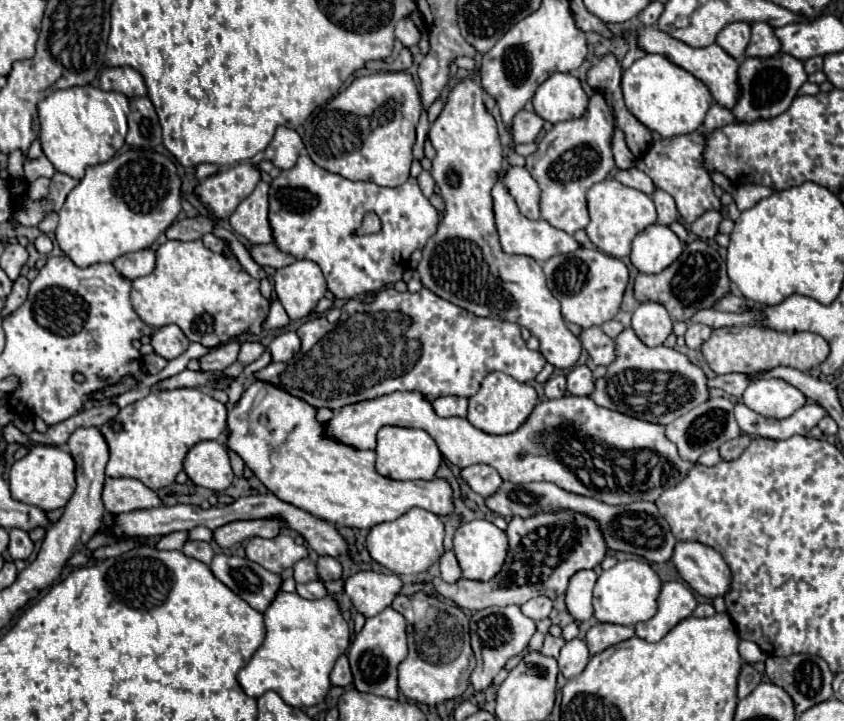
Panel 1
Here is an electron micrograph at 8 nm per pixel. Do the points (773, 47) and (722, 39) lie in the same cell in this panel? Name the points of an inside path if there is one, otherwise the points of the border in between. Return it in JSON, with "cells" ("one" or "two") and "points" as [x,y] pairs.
{"cells":"two","points":[[744,57],[746,47],[748,46],[748,43],[751,39],[750,24]]}

